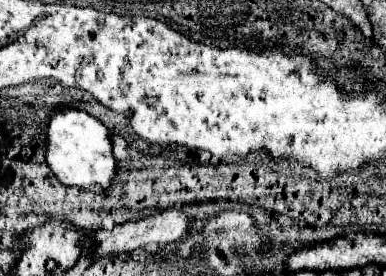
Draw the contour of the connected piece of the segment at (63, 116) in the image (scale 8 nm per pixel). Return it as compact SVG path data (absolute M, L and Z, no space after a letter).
M54 109L52 111L50 121L46 125L46 163L52 169L52 173L60 179L60 183L70 185L70 187L84 187L94 193L104 193L116 173L116 159L112 155L108 129L98 119L94 119L92 115L80 109Z

